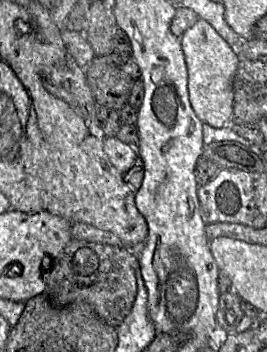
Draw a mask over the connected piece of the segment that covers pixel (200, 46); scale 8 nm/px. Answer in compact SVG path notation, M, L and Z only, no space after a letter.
M204 19L198 21L179 38L188 74L191 107L202 123L220 129L230 125L233 114L233 79L241 57Z

